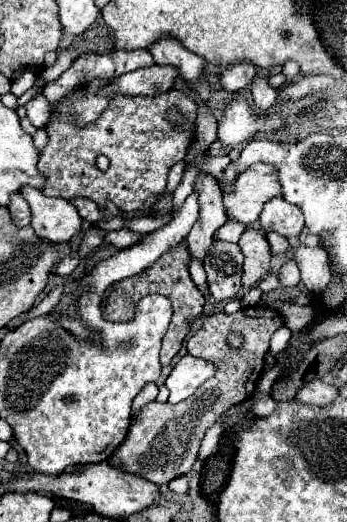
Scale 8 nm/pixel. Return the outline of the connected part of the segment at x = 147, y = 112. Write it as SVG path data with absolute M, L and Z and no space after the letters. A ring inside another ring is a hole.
M169 91L169 93L161 93L161 95L153 95L153 97L117 95L111 99L111 105L99 117L99 121L95 121L83 129L75 129L75 125L63 123L63 121L51 121L45 127L49 141L37 163L39 173L45 177L45 185L41 191L49 197L63 197L63 199L87 197L87 199L93 199L101 207L105 207L107 203L113 203L125 213L139 211L147 199L157 197L165 191L169 169L185 157L185 153L191 145L191 125L195 123L195 119L197 119L197 105L185 93ZM169 109L179 109L179 113L187 119L187 123L175 125L173 121L169 121L167 119ZM99 155L105 155L109 159L107 171L101 171L97 167Z

